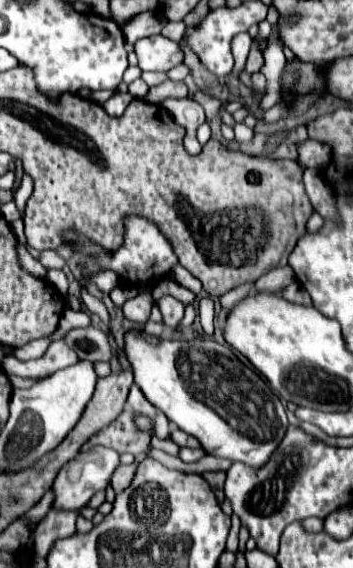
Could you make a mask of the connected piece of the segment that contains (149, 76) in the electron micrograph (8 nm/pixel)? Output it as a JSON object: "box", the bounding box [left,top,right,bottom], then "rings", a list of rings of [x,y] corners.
{"box":[142,72,168,88],"rings":[[[144,72],[142,78],[144,78],[144,82],[146,82],[150,88],[154,88],[154,86],[166,82],[166,80],[168,80],[168,74],[166,74],[166,72]]]}

